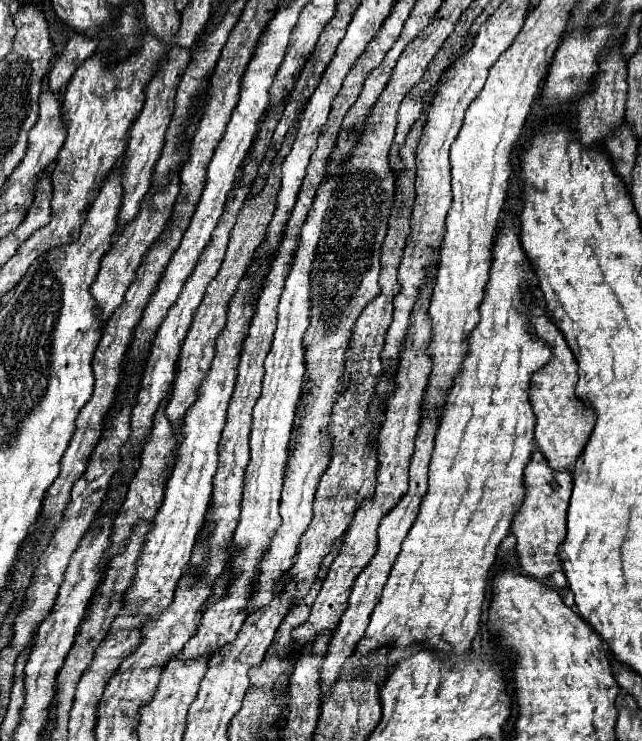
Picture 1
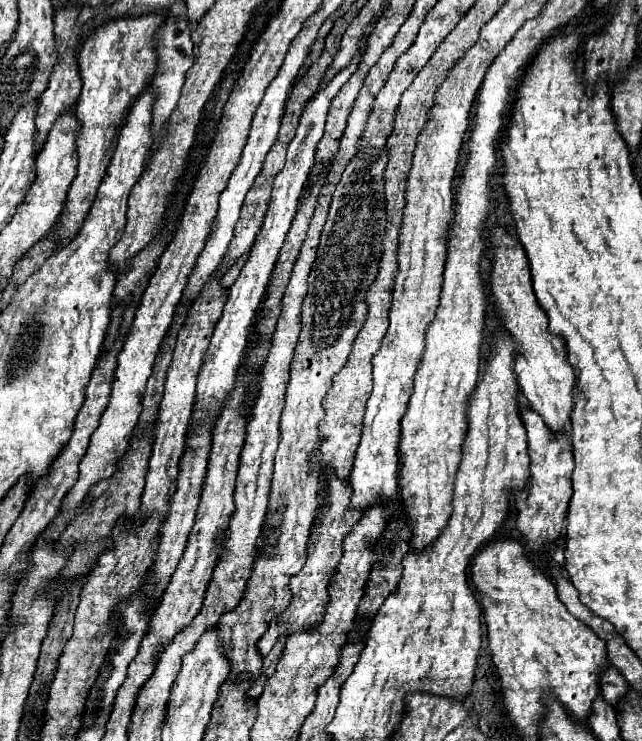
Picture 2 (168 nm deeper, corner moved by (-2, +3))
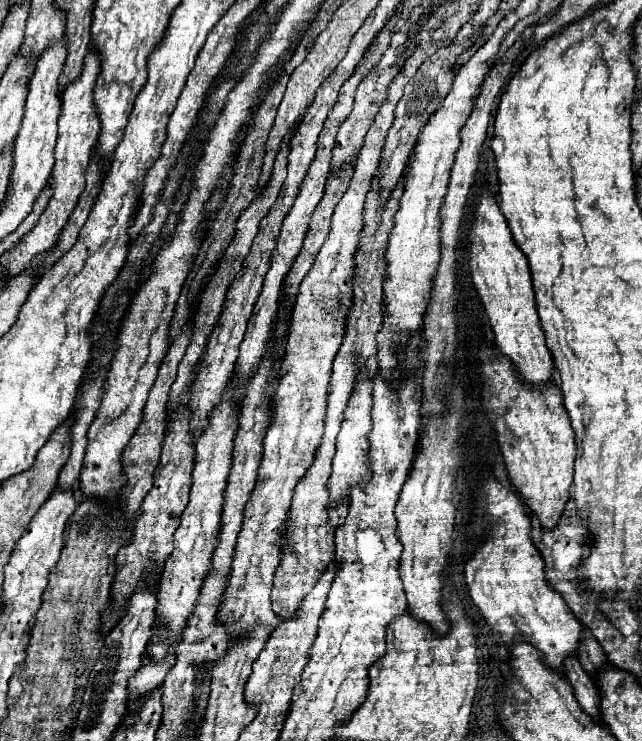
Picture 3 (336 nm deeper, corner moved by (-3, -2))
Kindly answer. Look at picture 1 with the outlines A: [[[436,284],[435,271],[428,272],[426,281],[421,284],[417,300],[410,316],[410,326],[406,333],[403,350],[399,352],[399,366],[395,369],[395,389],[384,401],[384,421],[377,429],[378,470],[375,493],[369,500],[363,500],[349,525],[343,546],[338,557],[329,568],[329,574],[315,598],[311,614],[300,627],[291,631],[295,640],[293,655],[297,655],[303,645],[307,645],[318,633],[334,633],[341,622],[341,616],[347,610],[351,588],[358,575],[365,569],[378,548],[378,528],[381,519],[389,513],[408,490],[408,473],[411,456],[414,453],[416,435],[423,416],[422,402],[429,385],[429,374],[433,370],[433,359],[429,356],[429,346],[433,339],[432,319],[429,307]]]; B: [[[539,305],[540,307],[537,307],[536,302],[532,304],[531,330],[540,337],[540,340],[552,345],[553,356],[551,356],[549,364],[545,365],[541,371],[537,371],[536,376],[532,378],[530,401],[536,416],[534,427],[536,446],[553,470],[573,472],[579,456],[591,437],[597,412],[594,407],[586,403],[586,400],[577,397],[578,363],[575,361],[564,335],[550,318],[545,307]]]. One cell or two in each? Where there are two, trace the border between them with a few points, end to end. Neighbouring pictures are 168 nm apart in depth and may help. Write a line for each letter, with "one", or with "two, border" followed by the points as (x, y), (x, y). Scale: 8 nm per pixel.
A: one
B: one

